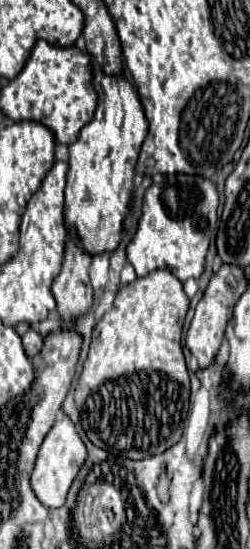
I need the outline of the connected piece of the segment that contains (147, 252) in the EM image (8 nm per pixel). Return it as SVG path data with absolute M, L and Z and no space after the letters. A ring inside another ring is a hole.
M155 175L151 187L143 197L143 215L137 223L137 231L127 245L127 261L135 267L139 277L155 269L169 269L181 283L189 277L199 279L205 269L205 255L209 249L209 235L217 227L217 205L219 195L215 185L199 175Z

